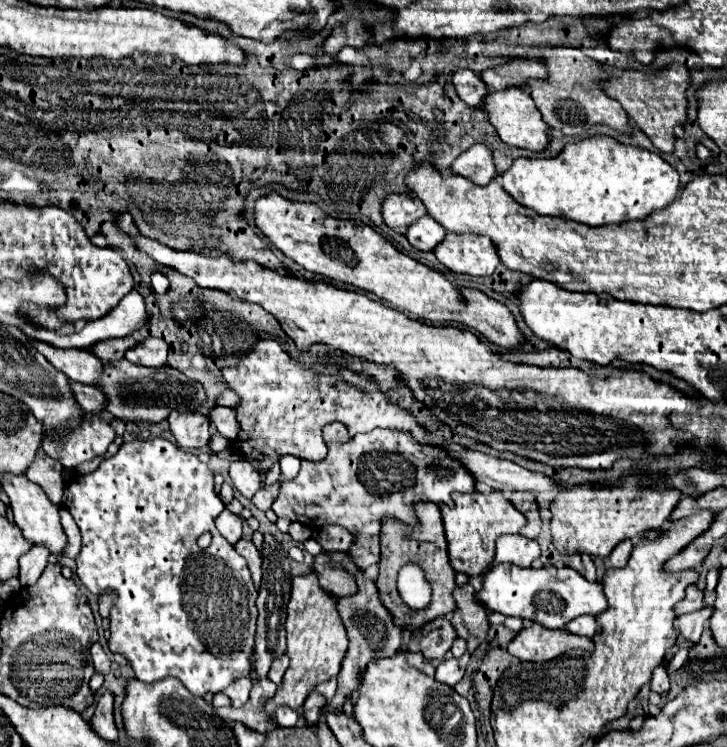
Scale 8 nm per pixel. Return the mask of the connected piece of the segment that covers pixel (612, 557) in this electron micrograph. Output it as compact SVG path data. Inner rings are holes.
M622 541L620 545L616 545L616 549L608 555L608 557L594 557L594 563L596 563L596 569L598 569L598 579L604 577L604 573L608 569L620 569L628 563L630 559L630 553L632 553L632 541Z

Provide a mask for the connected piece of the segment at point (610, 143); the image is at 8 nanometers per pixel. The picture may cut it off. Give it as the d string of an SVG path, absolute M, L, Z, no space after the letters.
M592 135L564 145L556 157L520 157L502 173L502 187L522 205L542 215L558 215L584 225L608 225L646 217L678 197L680 175L660 155L624 145L608 135Z

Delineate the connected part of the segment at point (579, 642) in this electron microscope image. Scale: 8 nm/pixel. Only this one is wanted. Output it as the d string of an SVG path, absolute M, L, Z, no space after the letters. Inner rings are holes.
M526 623L522 631L508 645L508 653L518 657L520 661L544 663L556 659L558 655L570 649L588 649L592 651L592 639L572 635L564 629L546 629L540 623Z

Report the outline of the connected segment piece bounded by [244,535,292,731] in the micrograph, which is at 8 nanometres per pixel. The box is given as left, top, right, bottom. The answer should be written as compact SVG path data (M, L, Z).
M264 535L262 571L264 571L264 577L262 577L262 585L258 589L258 599L256 599L256 607L258 607L260 615L258 615L258 631L256 631L256 669L252 669L254 687L250 691L250 699L248 699L248 703L244 707L252 709L258 715L258 731L272 731L276 727L276 723L268 721L264 717L264 701L276 693L276 685L266 679L266 673L268 673L270 663L274 661L274 657L286 653L284 621L286 621L286 603L290 599L290 579L292 579L288 549L274 535Z

